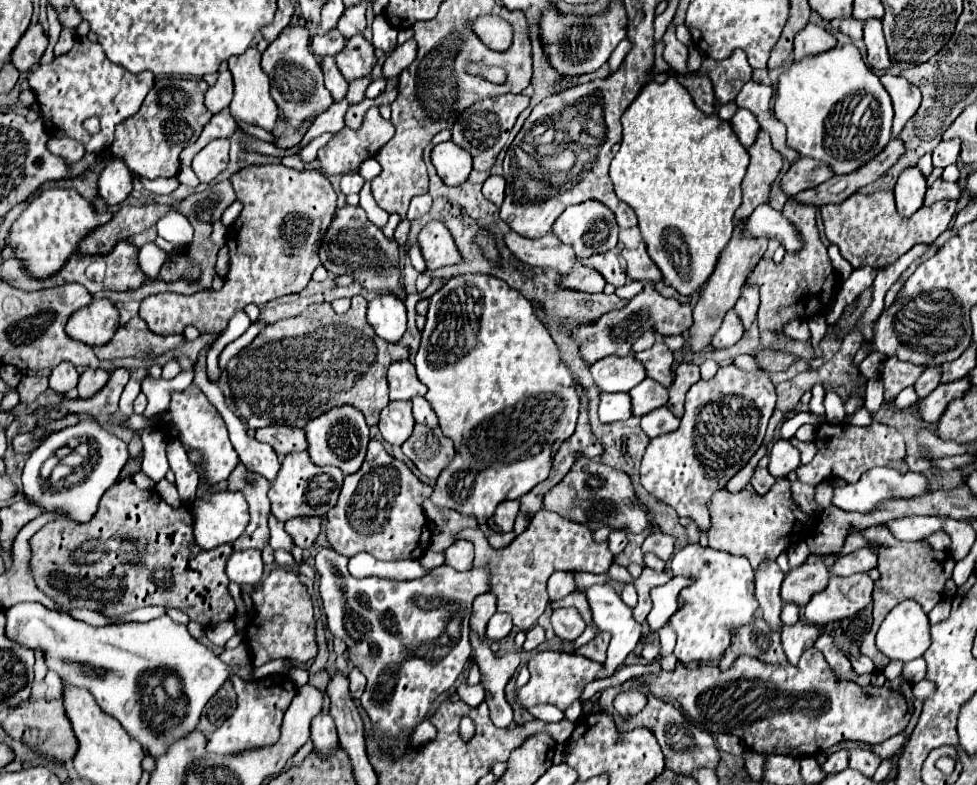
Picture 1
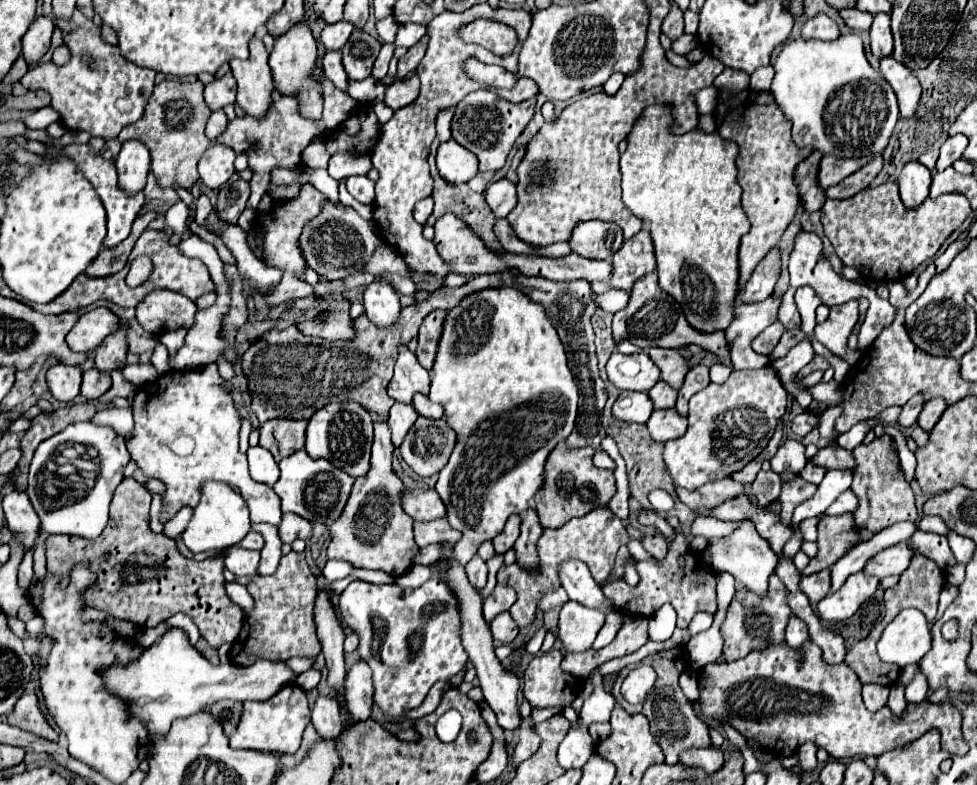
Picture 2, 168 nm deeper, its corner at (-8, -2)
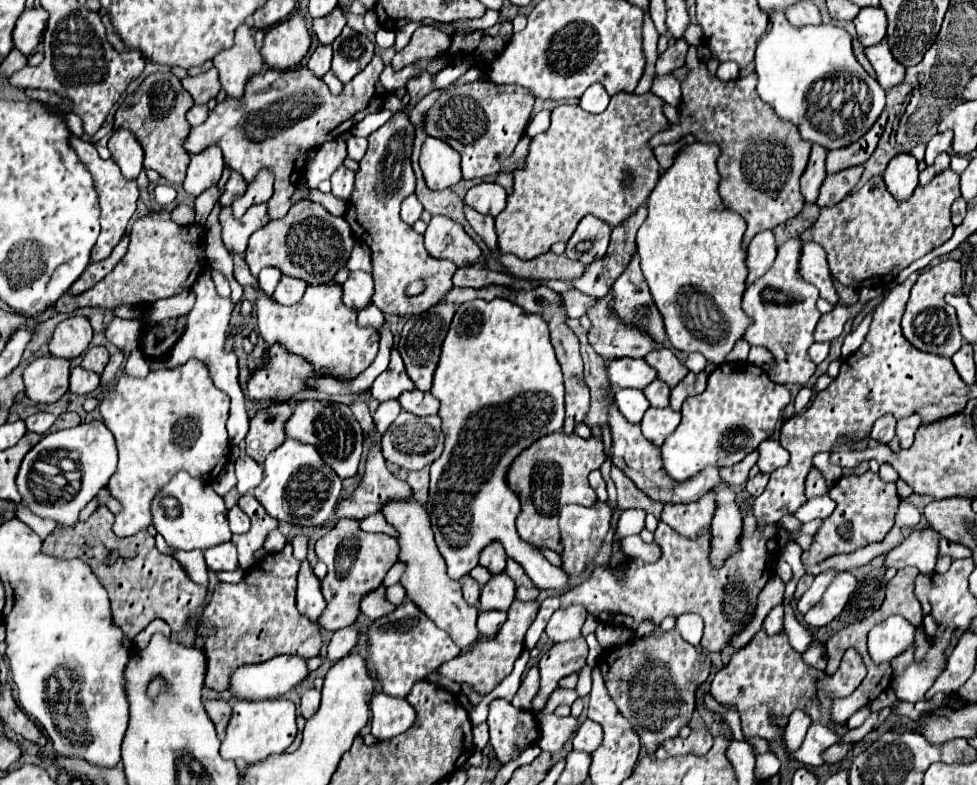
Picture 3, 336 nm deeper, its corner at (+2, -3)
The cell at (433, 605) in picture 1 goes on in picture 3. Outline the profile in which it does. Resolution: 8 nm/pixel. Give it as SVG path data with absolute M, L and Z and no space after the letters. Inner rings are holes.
M404 600L394 612L368 626L368 668L382 684L382 692L394 698L406 698L416 682L458 654L460 648L412 600Z

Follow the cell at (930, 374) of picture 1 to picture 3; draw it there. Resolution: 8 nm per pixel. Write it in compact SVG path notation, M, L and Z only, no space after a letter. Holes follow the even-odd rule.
M884 414L880 420L874 422L870 436L874 440L880 440L880 442L888 444L896 436L896 418L892 414Z

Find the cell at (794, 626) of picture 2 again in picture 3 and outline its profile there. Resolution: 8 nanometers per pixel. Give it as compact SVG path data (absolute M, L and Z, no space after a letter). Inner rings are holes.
M776 606L772 608L772 612L766 616L764 620L764 630L774 636L774 634L780 634L784 630L784 610L782 606Z

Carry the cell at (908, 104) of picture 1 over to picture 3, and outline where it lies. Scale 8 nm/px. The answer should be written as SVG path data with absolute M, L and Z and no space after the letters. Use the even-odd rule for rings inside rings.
M886 40L880 46L872 46L866 48L866 58L870 60L870 64L876 70L876 80L880 82L880 86L888 92L892 88L896 88L902 80L904 80L904 66L898 64L890 52L890 46L886 44Z

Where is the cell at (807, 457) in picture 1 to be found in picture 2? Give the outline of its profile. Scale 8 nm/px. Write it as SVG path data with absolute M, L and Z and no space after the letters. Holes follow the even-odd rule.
M824 447L818 451L818 455L812 461L826 469L850 469L852 471L856 467L852 453L842 447Z

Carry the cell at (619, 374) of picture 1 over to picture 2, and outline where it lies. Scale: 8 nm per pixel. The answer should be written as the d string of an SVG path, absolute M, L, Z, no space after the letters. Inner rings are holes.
M646 351L632 355L612 353L606 371L608 379L622 391L650 391L660 379L660 369L652 363Z

